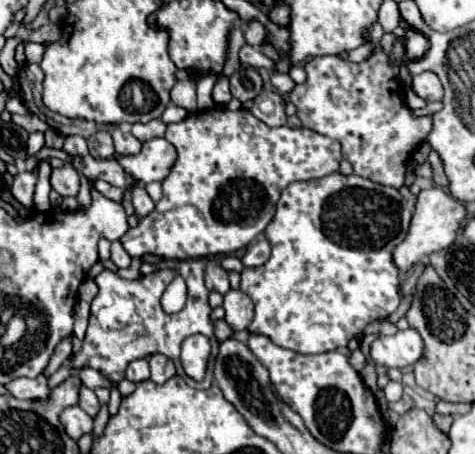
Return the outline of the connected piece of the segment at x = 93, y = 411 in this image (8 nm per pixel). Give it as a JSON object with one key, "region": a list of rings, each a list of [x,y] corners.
{"region":[[[83,386],[83,388],[81,388],[79,406],[81,406],[81,408],[83,408],[91,418],[95,418],[95,416],[97,416],[97,412],[99,412],[99,408],[101,408],[101,404],[99,404],[99,400],[97,400],[95,392],[93,392],[93,390],[89,390],[87,386]]]}

